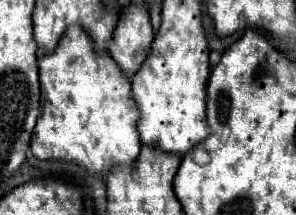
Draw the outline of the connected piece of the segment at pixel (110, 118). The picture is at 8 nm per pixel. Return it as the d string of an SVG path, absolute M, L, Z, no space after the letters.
M70 27L66 35L58 41L58 47L50 55L40 55L40 117L32 135L32 153L38 159L72 159L92 173L106 175L116 165L130 165L136 161L140 153L138 129L134 129L134 121L138 121L138 107L134 107L132 85L118 67L114 67L114 59L110 59L108 51L94 51L90 47L90 35L80 27Z

